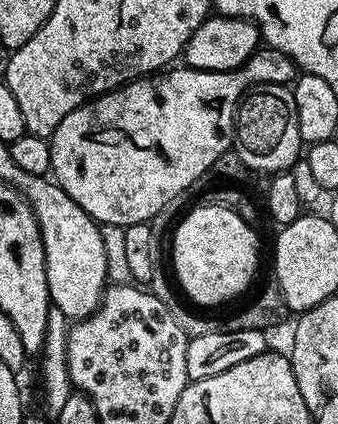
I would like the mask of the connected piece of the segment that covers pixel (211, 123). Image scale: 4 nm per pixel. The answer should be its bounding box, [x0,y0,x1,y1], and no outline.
[50,47,298,227]

